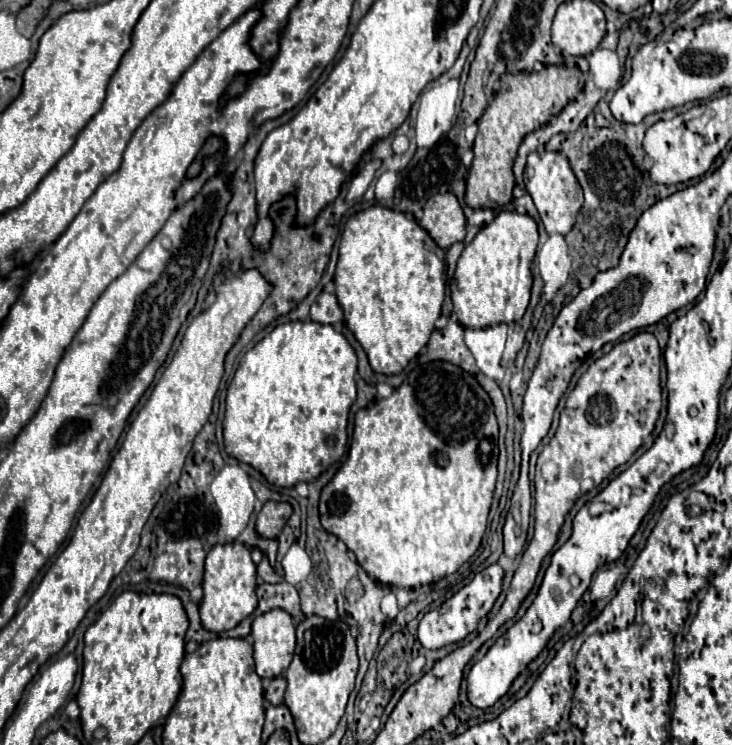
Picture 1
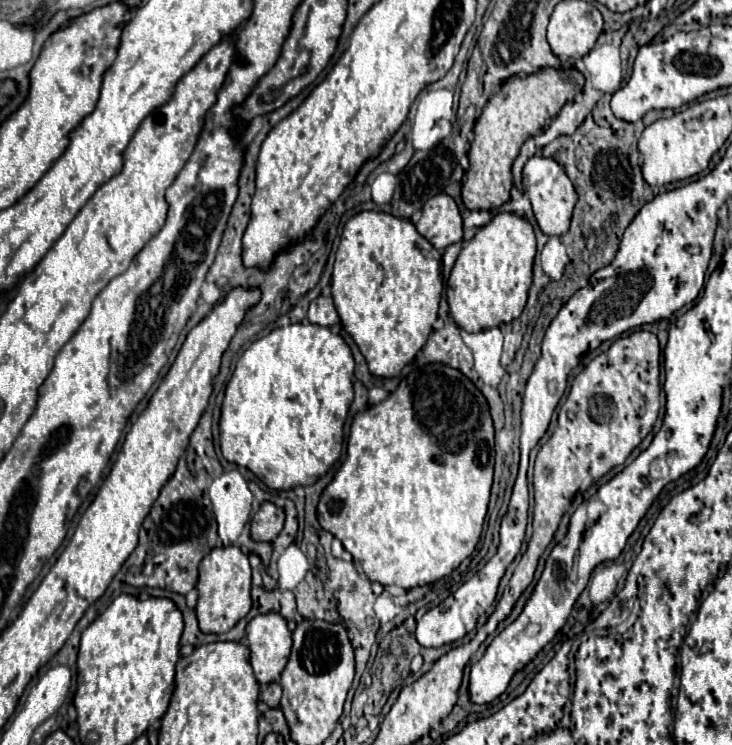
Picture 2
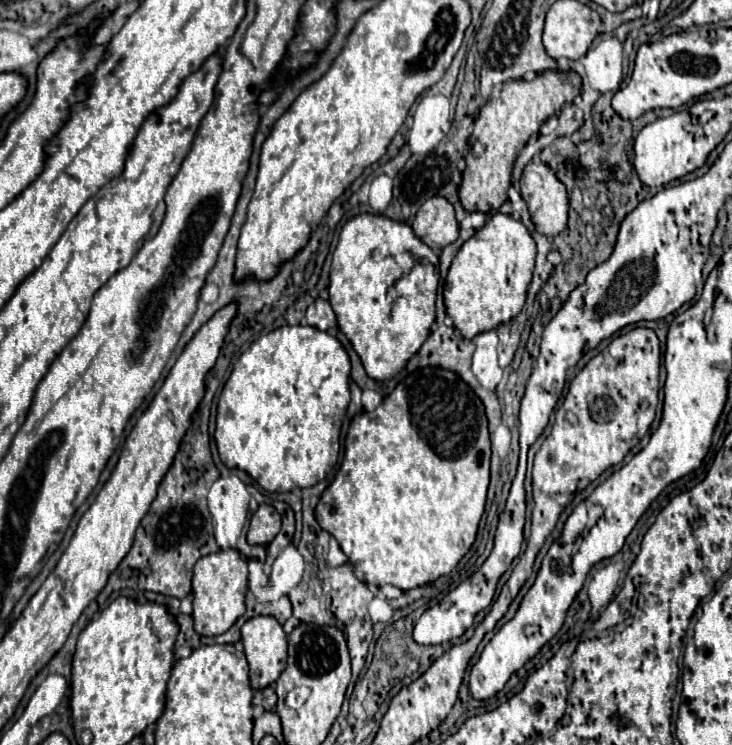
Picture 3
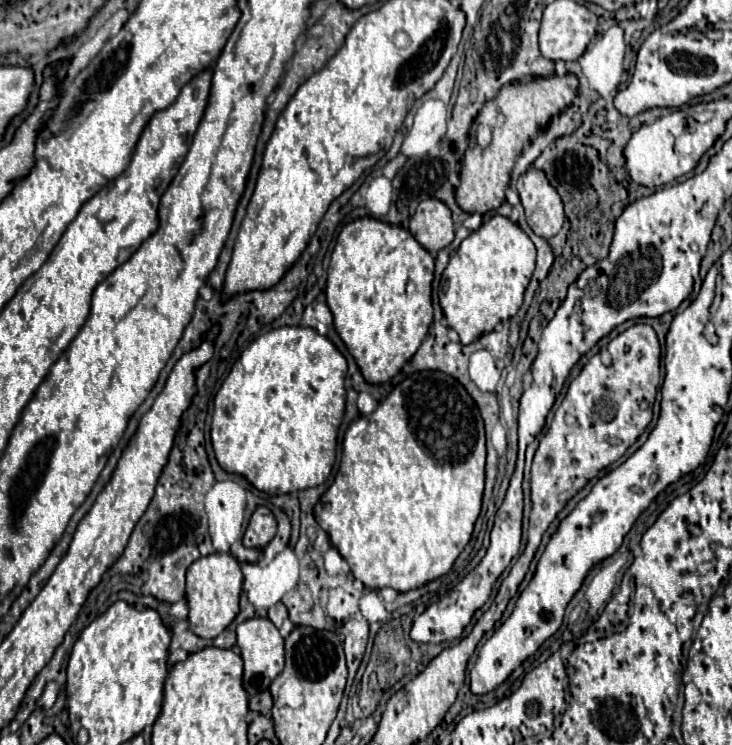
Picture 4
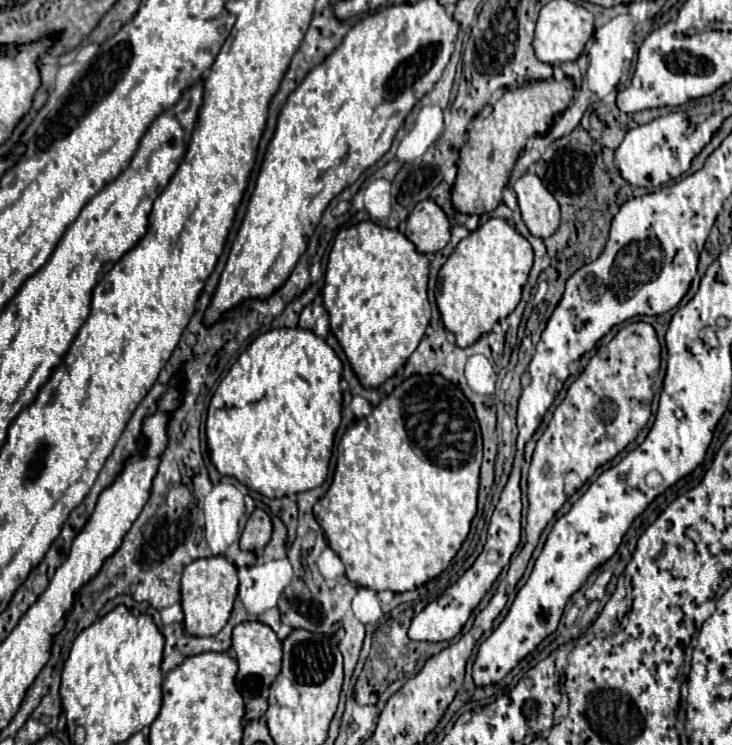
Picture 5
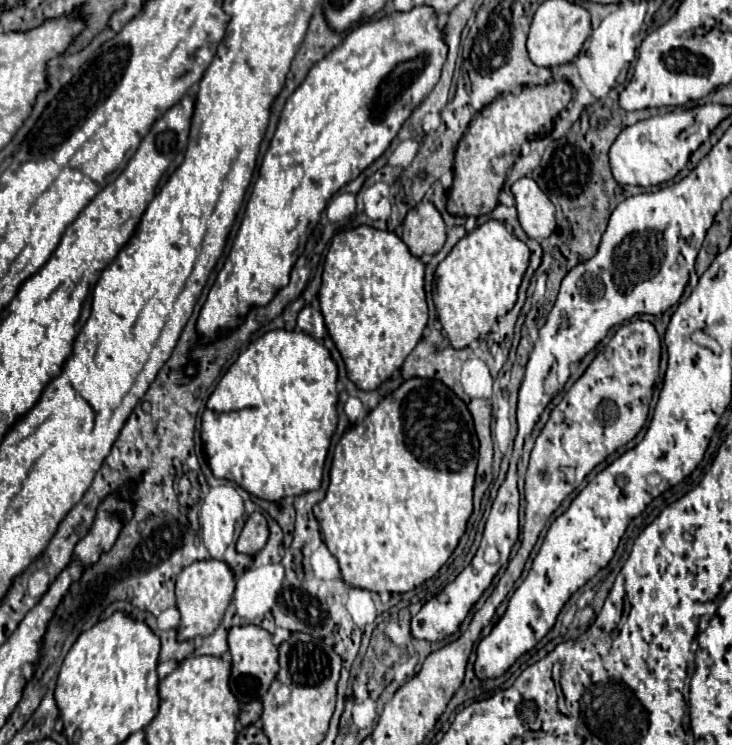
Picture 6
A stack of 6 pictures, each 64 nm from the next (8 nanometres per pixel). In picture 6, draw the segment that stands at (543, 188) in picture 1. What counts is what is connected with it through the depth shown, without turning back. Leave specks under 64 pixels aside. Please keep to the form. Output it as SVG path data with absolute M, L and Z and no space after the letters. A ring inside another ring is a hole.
M524 176L512 184L512 196L516 200L518 222L528 238L544 240L556 230L554 204L548 200L544 192L540 192L538 184Z

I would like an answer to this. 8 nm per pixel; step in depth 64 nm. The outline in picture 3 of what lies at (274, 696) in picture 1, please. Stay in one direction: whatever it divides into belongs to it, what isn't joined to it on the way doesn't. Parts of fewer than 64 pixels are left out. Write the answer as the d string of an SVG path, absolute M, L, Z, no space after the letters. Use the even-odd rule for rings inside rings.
M268 686L268 688L260 690L260 692L256 692L252 704L254 704L254 706L264 706L266 712L274 710L274 706L276 706L276 692L274 692L274 686Z

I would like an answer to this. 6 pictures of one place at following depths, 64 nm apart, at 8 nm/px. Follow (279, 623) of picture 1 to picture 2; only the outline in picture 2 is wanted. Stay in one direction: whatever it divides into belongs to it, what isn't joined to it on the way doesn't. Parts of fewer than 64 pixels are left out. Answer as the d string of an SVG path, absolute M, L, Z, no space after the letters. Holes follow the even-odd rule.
M260 614L248 622L246 640L256 682L278 682L292 648L292 632L286 620L276 614Z

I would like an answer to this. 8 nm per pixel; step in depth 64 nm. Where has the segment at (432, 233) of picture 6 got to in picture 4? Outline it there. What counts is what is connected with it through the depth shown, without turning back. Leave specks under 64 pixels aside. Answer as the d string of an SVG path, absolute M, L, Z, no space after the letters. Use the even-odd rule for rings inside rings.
M428 198L418 204L414 218L410 218L408 230L418 244L432 254L446 248L454 240L452 214L448 206L436 198Z

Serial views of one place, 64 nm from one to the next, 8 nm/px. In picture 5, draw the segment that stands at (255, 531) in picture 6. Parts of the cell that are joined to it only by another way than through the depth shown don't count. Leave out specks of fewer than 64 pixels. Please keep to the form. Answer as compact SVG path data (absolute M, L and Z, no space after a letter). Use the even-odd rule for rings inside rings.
M256 508L250 514L250 518L246 522L246 528L244 528L242 536L240 536L240 550L260 554L264 550L264 546L270 542L270 536L272 536L270 516L266 514L266 510Z

